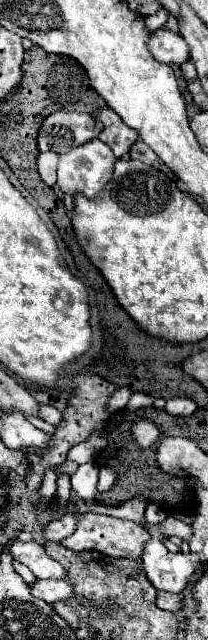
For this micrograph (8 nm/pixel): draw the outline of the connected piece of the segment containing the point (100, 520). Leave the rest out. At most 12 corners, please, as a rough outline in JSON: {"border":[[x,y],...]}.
{"border":[[81,515],[61,545],[135,559],[151,535],[139,523]]}

